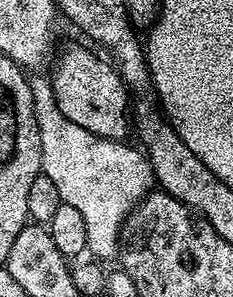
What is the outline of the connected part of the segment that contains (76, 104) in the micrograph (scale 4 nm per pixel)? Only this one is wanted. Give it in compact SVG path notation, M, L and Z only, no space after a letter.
M84 45L61 48L51 66L52 94L58 103L58 111L62 111L70 123L78 123L78 127L86 127L86 131L102 139L127 142L130 137L129 91L112 62Z

